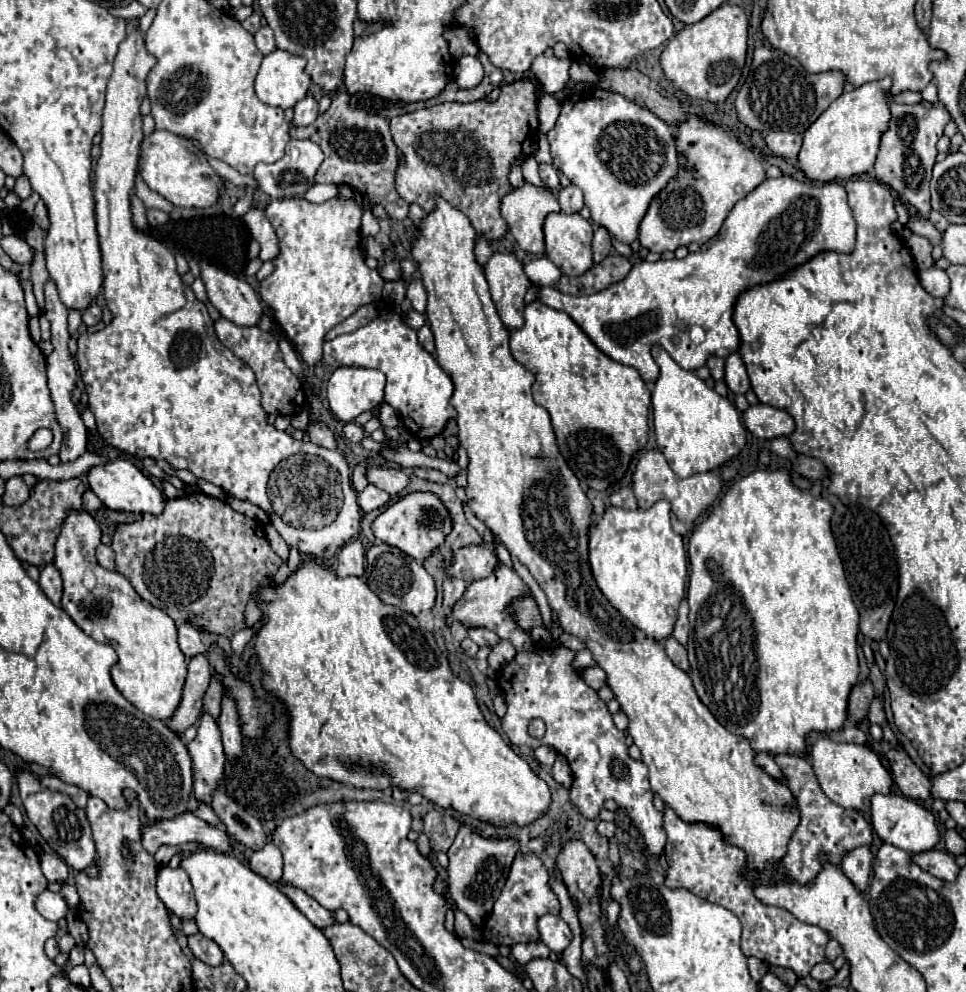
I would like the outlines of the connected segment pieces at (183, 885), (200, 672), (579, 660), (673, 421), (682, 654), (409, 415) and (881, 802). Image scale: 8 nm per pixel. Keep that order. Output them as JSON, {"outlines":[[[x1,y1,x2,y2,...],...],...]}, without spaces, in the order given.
{"outlines":[[[163,867,157,875,157,895,179,919,189,921,195,917,197,905,193,899,193,889,183,869]],[[195,655,187,667,187,681,183,687,181,703,167,723,167,727,173,727,177,735,183,735,185,729,199,719,203,707,203,695,209,685,209,679,211,679,211,667,207,655]],[[588,649,580,650,573,661,573,666,577,669,587,669,587,667,599,667,592,653]],[[653,345,651,355,661,369,651,393,653,429,657,447,663,451,673,473,689,477,717,469,733,459,747,443,747,431,735,405,715,389,707,387,693,371,681,369,661,345]],[[669,635,669,637,663,641,663,645,665,645,665,651,667,651,669,659,671,659,679,669,687,671,687,669,689,669,689,663,687,663,687,651,685,651,685,647,683,647,673,635]],[[381,305,377,319,369,325,359,327,353,333,337,335,333,341,325,343,323,359,331,367,373,367,387,375,385,403,399,411,403,425,417,439,431,439,443,431,449,419,457,415,449,399,453,397,453,381,439,367,429,351,425,351,417,341,417,331,411,329,401,315,391,305]],[[895,793,873,795,869,817,871,817,871,825,873,825,875,833,879,835,879,839,883,843,895,845,911,855,921,853,921,851,929,851,939,841,939,829,937,829,937,821,935,821,933,813,929,813,925,807,917,805,915,801,911,801,903,795,895,795]]]}

